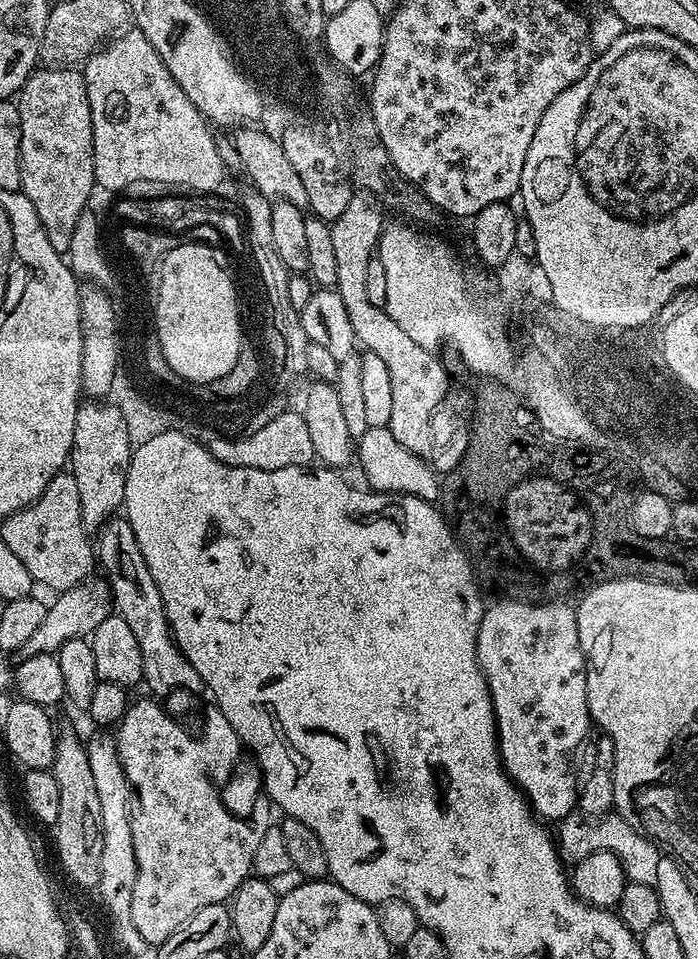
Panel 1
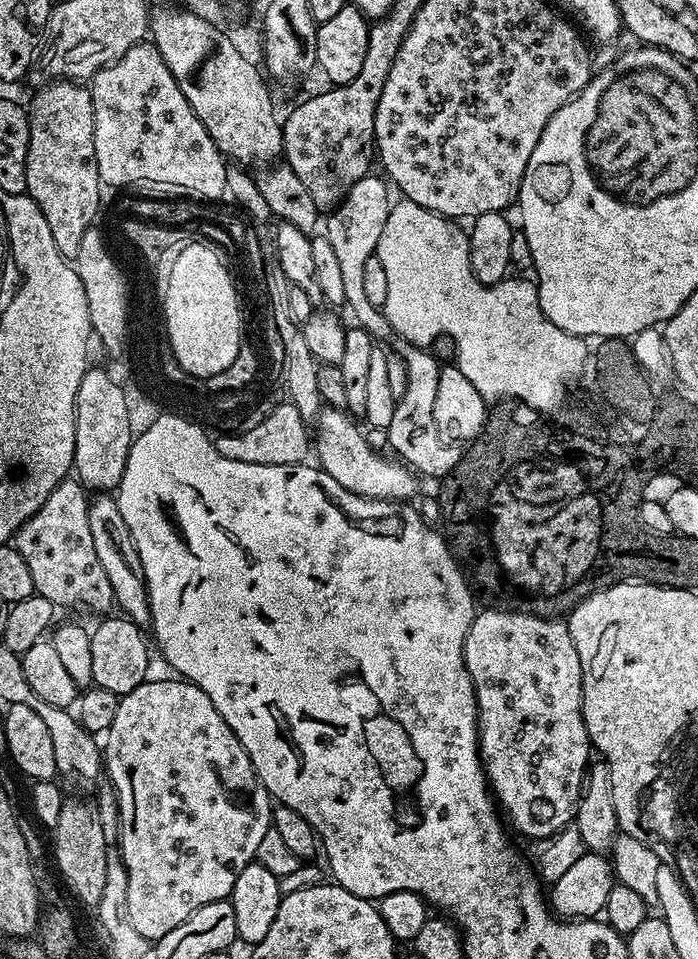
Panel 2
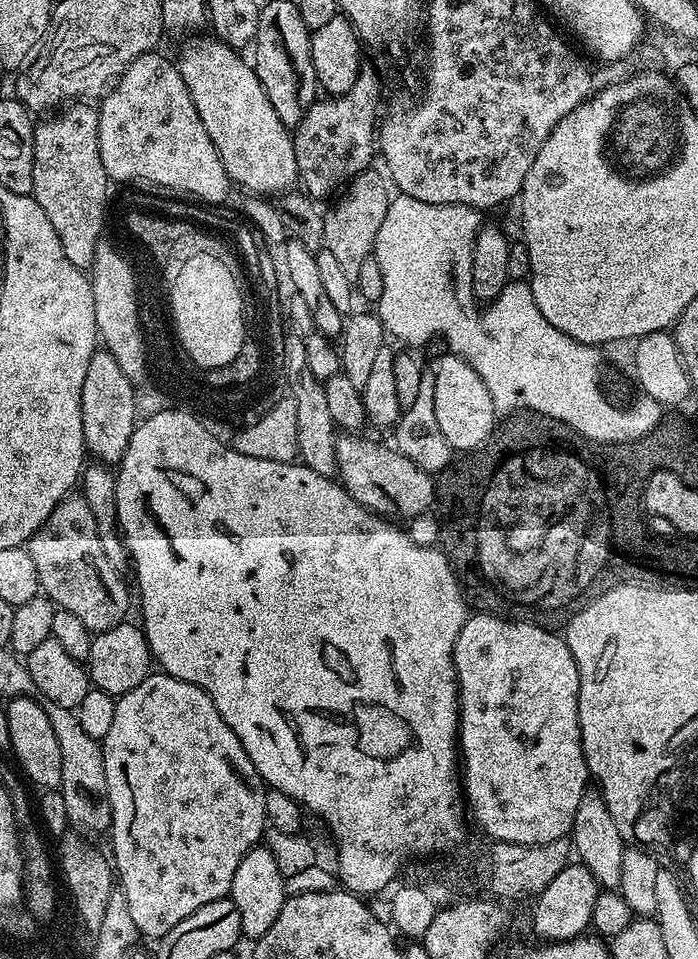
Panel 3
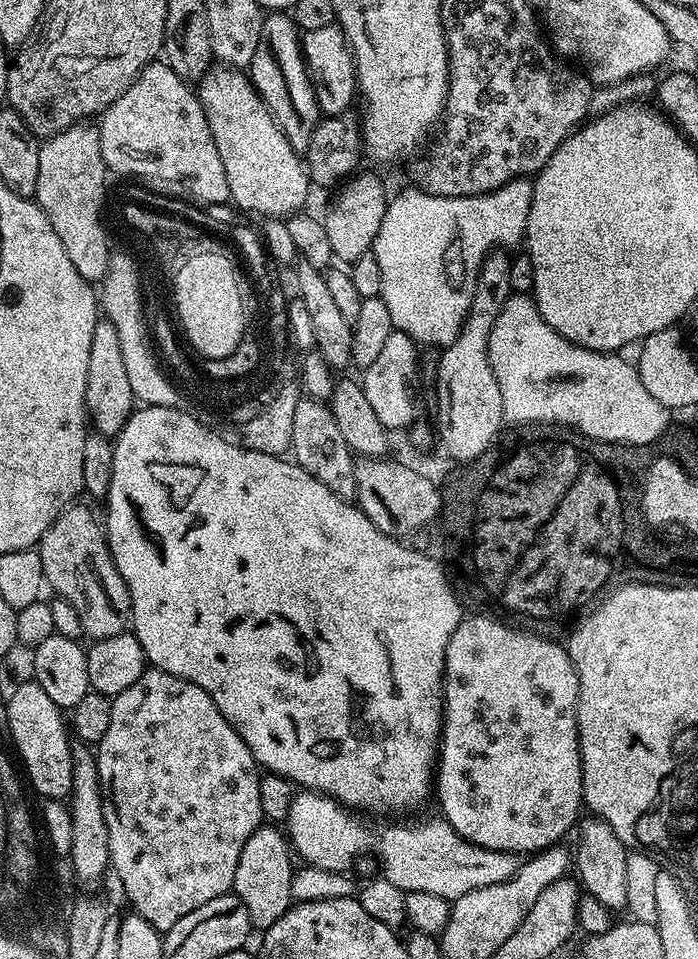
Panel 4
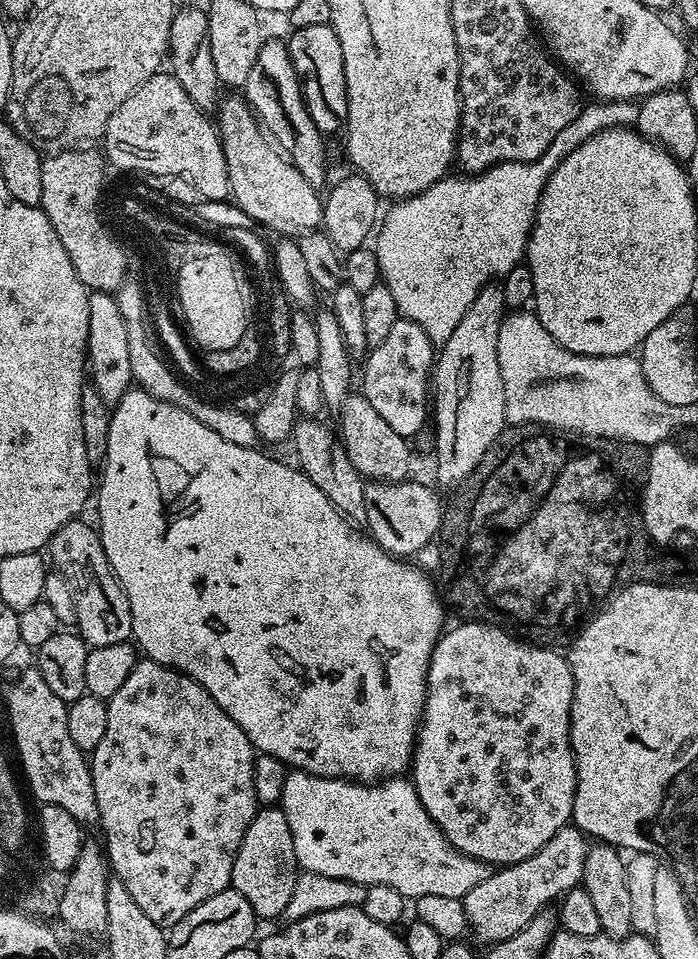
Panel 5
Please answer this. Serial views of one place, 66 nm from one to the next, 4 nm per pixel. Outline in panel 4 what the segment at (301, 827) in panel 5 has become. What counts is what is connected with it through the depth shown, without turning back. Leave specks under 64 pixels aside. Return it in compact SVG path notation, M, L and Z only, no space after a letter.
M300 790L293 795L286 821L286 836L295 855L305 865L347 873L356 856L364 856L376 844L382 876L405 894L425 892L438 894L449 902L470 894L482 886L504 884L516 873L515 852L486 850L463 840L443 818L412 820L409 824L388 824L377 834L363 815L326 796L322 792Z

